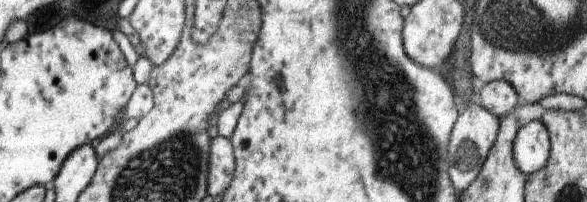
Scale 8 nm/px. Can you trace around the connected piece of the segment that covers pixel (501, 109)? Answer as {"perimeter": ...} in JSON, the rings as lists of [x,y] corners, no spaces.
{"perimeter":[[[503,79],[490,80],[479,91],[479,102],[485,110],[500,119],[516,109],[517,94]]]}

